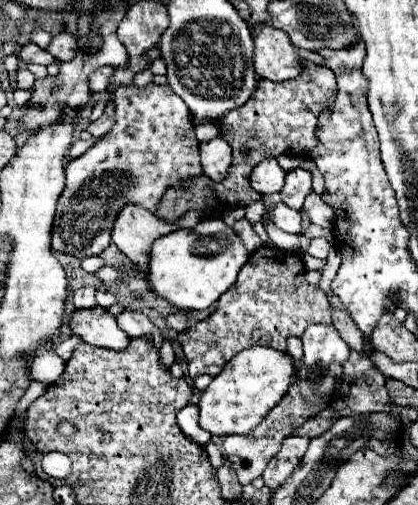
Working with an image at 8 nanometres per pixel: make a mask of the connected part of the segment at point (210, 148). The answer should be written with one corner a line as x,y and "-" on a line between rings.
215,137
211,141
201,143
201,167
203,173
213,181
223,181
227,175
227,169
231,165
231,147
225,139

